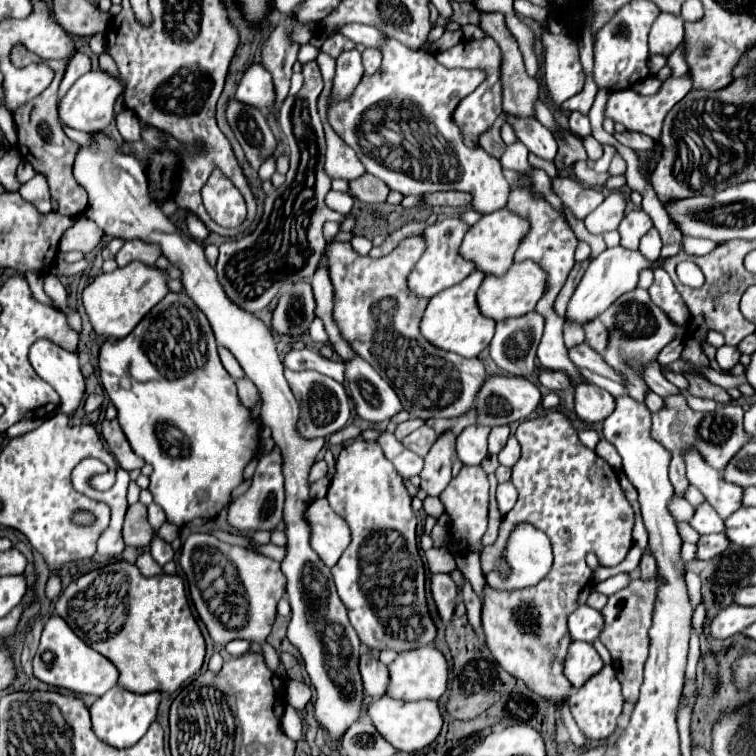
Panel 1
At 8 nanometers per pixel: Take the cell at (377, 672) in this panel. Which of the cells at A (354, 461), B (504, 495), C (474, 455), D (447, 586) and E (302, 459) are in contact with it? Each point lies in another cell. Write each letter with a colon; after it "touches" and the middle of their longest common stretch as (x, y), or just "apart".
A: touches (370, 652)
B: apart
C: apart
D: apart
E: touches (359, 672)

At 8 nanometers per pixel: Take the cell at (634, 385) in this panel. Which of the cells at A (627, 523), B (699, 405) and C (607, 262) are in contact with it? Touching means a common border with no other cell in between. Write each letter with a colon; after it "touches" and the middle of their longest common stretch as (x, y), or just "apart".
A: apart
B: apart
C: touches (617, 299)

